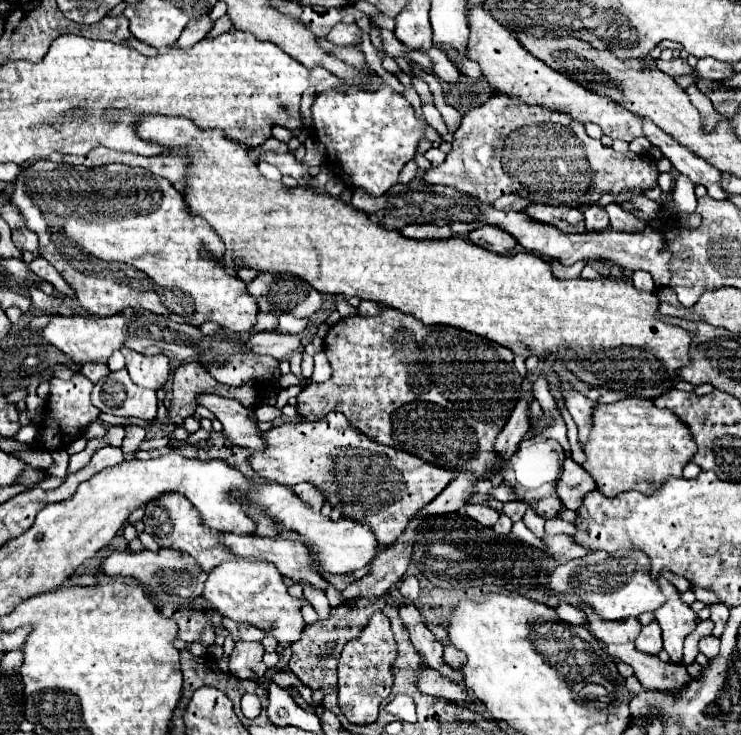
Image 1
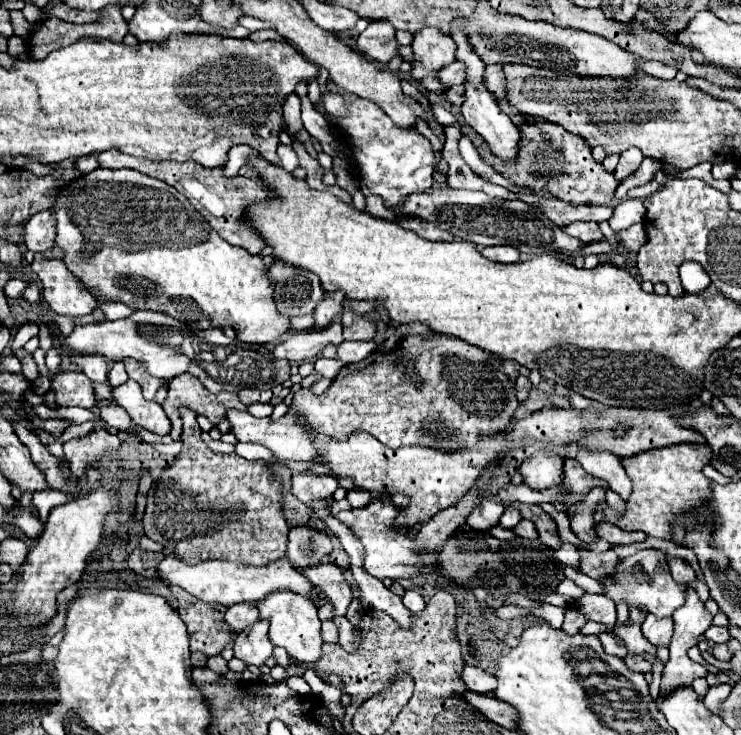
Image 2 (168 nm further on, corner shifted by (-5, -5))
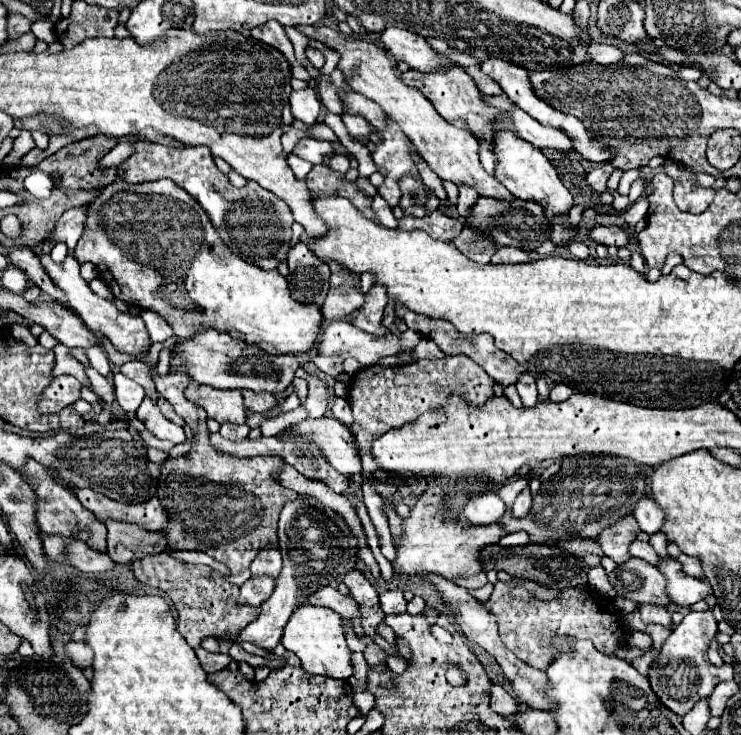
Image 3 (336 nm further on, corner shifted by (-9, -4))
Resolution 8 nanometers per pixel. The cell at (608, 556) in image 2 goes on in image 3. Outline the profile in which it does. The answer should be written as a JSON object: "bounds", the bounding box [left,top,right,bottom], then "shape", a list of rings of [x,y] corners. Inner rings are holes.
{"bounds":[609,557,671,605],"shape":[[[631,557],[627,563],[619,565],[613,573],[609,573],[609,581],[621,597],[631,599],[639,605],[671,603],[665,595],[665,577],[657,571],[657,567],[649,565],[643,559]]]}

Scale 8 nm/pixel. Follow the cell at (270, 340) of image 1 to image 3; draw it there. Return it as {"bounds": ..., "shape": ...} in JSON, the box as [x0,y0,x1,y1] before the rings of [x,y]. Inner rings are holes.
{"bounds":[317,321,421,367],"shape":[[[333,321],[325,327],[325,331],[321,333],[321,341],[317,345],[319,349],[319,355],[337,355],[337,357],[355,357],[363,367],[371,367],[375,365],[381,357],[389,357],[389,355],[395,355],[399,351],[405,351],[405,349],[413,349],[417,343],[421,341],[421,335],[417,331],[405,331],[403,337],[397,337],[397,335],[383,335],[383,337],[377,337],[377,335],[369,335],[357,327],[353,327],[349,321]]]}

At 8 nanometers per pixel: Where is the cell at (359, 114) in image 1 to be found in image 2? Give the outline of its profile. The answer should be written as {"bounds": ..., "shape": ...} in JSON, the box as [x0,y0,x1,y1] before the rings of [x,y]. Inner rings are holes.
{"bounds":[325,80,435,206],"shape":[[[333,80],[327,82],[329,90],[337,92],[349,110],[345,116],[333,116],[325,114],[327,122],[339,130],[339,134],[347,140],[353,158],[359,166],[359,176],[365,186],[377,196],[383,198],[385,204],[397,206],[401,198],[405,198],[411,192],[425,192],[433,186],[433,162],[435,154],[431,148],[431,142],[417,134],[415,128],[401,128],[393,124],[393,120],[373,102],[363,100],[359,96],[353,96],[351,92],[341,90]]]}

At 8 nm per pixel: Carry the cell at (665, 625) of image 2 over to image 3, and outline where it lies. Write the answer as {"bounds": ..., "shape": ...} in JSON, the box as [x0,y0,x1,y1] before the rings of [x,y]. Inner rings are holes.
{"bounds":[639,603,673,627],"shape":[[[645,603],[645,605],[641,605],[639,613],[641,613],[641,619],[643,619],[645,623],[659,623],[659,625],[665,625],[665,627],[673,627],[673,623],[671,623],[671,613],[667,611],[667,607]]]}

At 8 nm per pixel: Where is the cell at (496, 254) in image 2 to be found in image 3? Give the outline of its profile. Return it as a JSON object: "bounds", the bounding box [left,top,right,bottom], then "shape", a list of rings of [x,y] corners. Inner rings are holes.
{"bounds":[491,247,529,263],"shape":[[[499,247],[491,263],[529,263],[529,255],[517,247]]]}

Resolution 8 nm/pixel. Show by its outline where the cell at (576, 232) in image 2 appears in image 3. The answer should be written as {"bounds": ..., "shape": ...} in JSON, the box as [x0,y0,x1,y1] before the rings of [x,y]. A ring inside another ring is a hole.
{"bounds":[591,225,629,247],"shape":[[[611,225],[611,227],[595,227],[591,229],[591,239],[603,245],[615,245],[615,247],[627,247],[629,243],[629,235],[625,229]]]}

